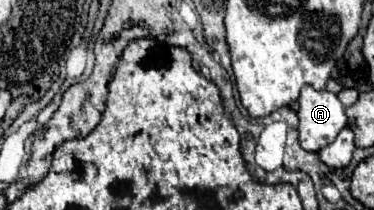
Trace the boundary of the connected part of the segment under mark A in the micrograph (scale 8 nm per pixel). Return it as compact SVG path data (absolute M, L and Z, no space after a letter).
M305 86L299 96L299 142L309 152L319 152L331 144L347 126L347 114L341 100L327 92Z

